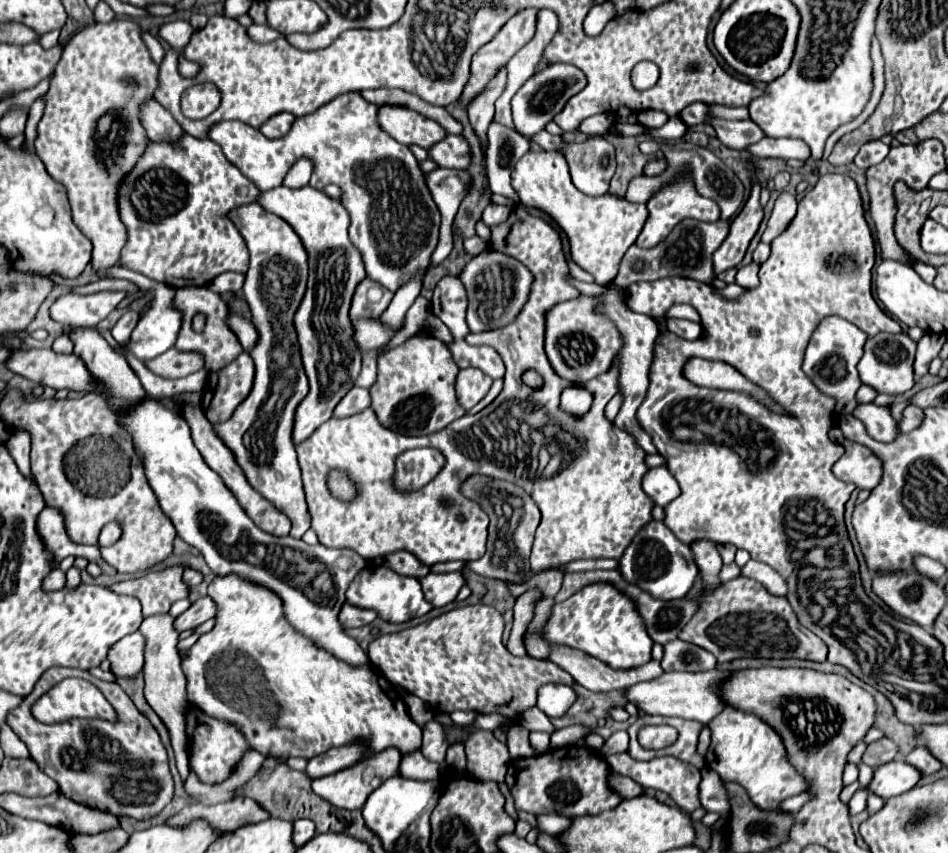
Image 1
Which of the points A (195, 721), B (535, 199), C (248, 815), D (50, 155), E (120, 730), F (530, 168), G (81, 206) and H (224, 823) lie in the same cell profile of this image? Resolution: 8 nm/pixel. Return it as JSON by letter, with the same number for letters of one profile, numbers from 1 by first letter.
{"A":1,"B":2,"C":3,"D":4,"E":5,"F":2,"G":4,"H":3}

